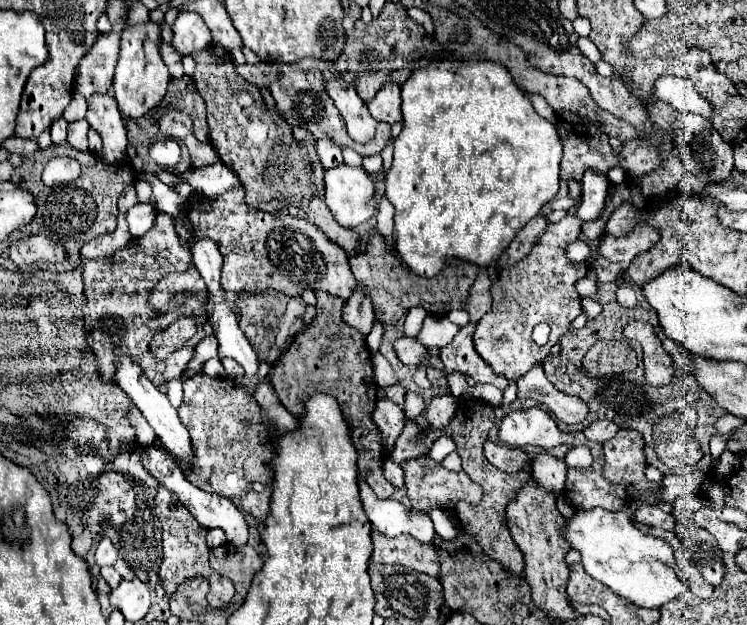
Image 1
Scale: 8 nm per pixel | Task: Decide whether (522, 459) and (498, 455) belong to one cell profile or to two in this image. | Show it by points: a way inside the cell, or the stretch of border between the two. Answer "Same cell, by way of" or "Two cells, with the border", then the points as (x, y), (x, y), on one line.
Same cell, by way of (510, 454)

